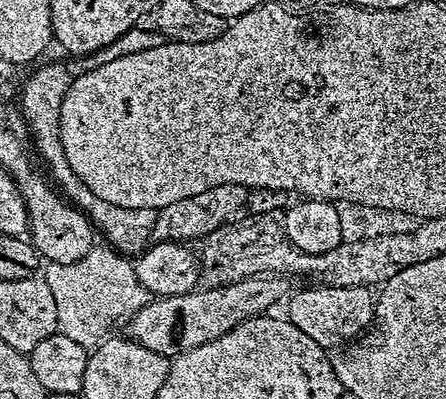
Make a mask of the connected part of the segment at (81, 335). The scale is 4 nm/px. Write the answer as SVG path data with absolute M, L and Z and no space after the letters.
M100 244L92 250L83 261L74 265L64 265L55 261L48 261L44 265L44 283L52 291L53 298L56 299L57 320L60 336L72 339L81 346L89 346L96 349L99 342L108 337L110 328L124 316L132 313L134 309L145 306L145 302L150 300L150 292L139 282L135 274L132 261L122 253L116 252L114 248Z

